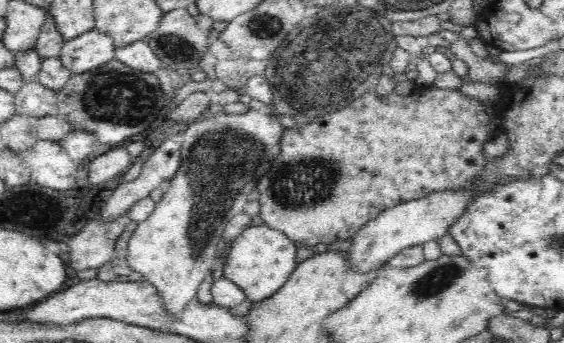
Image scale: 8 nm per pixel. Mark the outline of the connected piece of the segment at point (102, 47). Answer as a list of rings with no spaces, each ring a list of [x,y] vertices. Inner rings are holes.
[[[94,28],[65,41],[59,58],[72,73],[82,74],[111,62],[116,49],[112,38]]]

